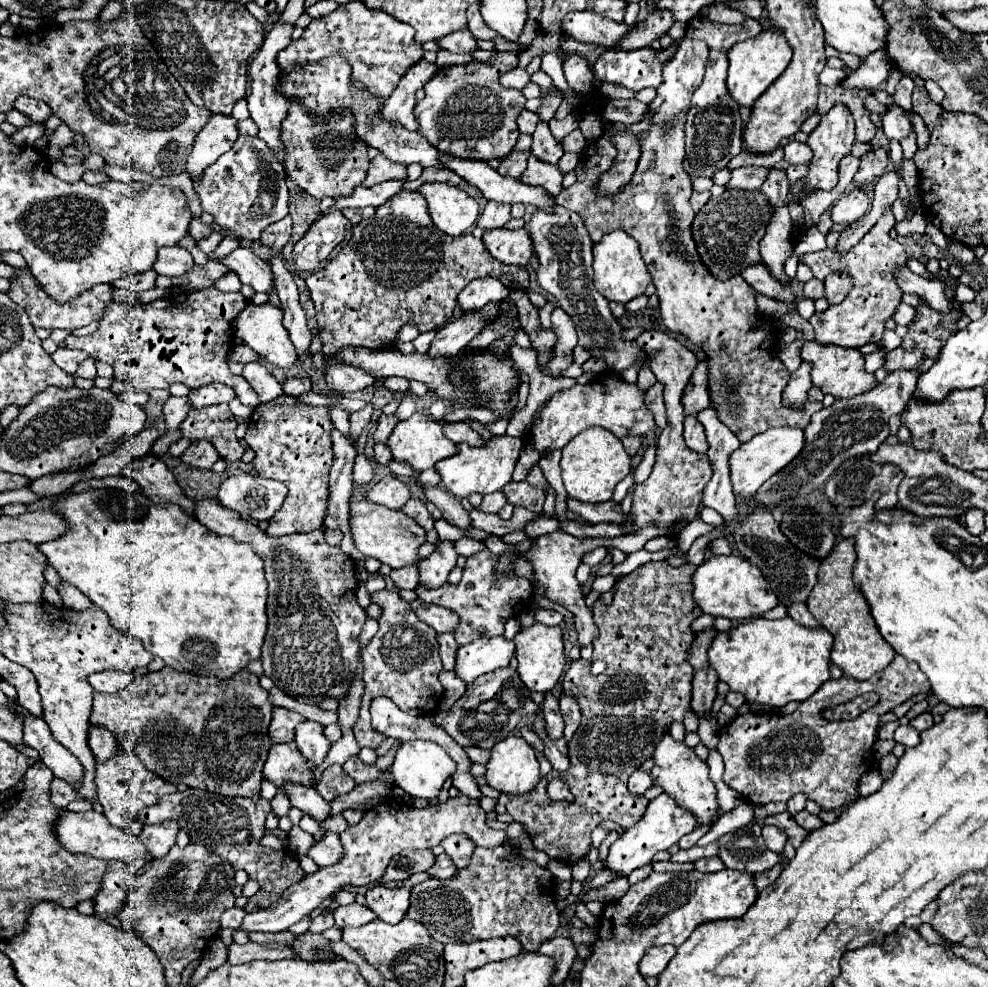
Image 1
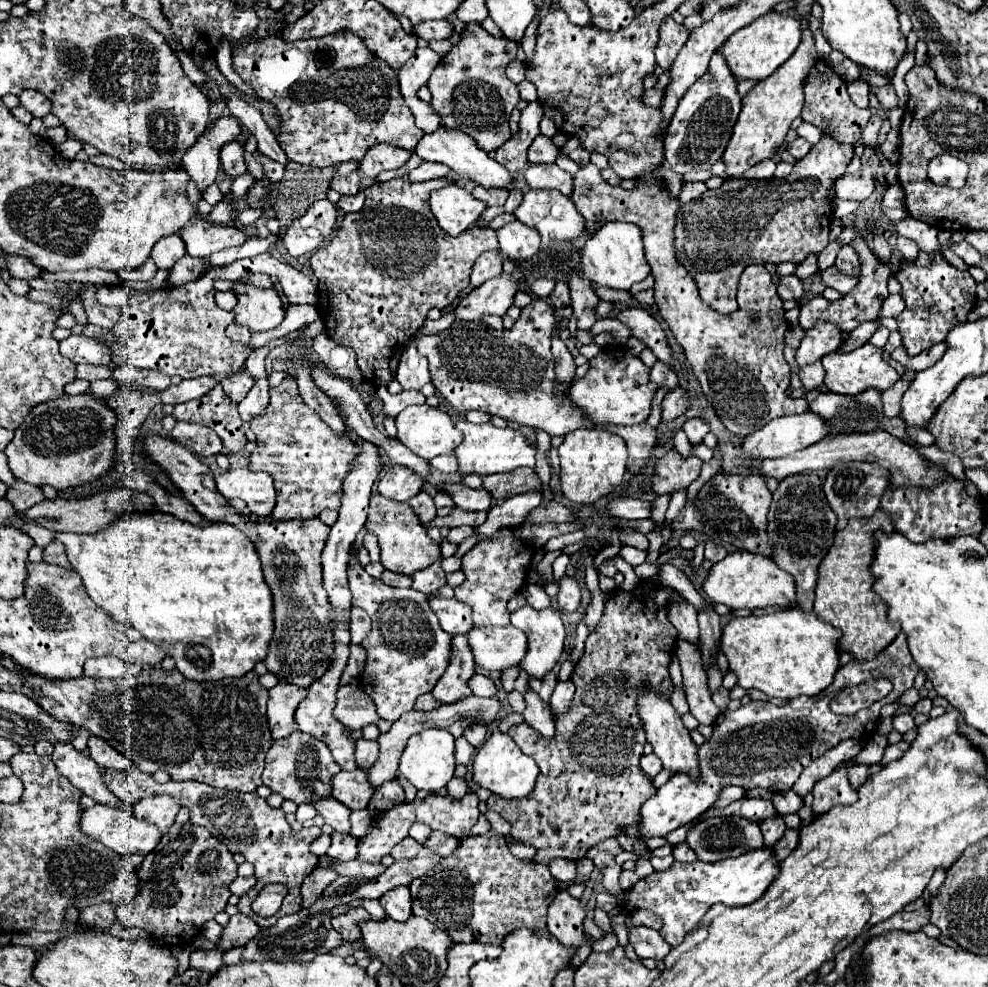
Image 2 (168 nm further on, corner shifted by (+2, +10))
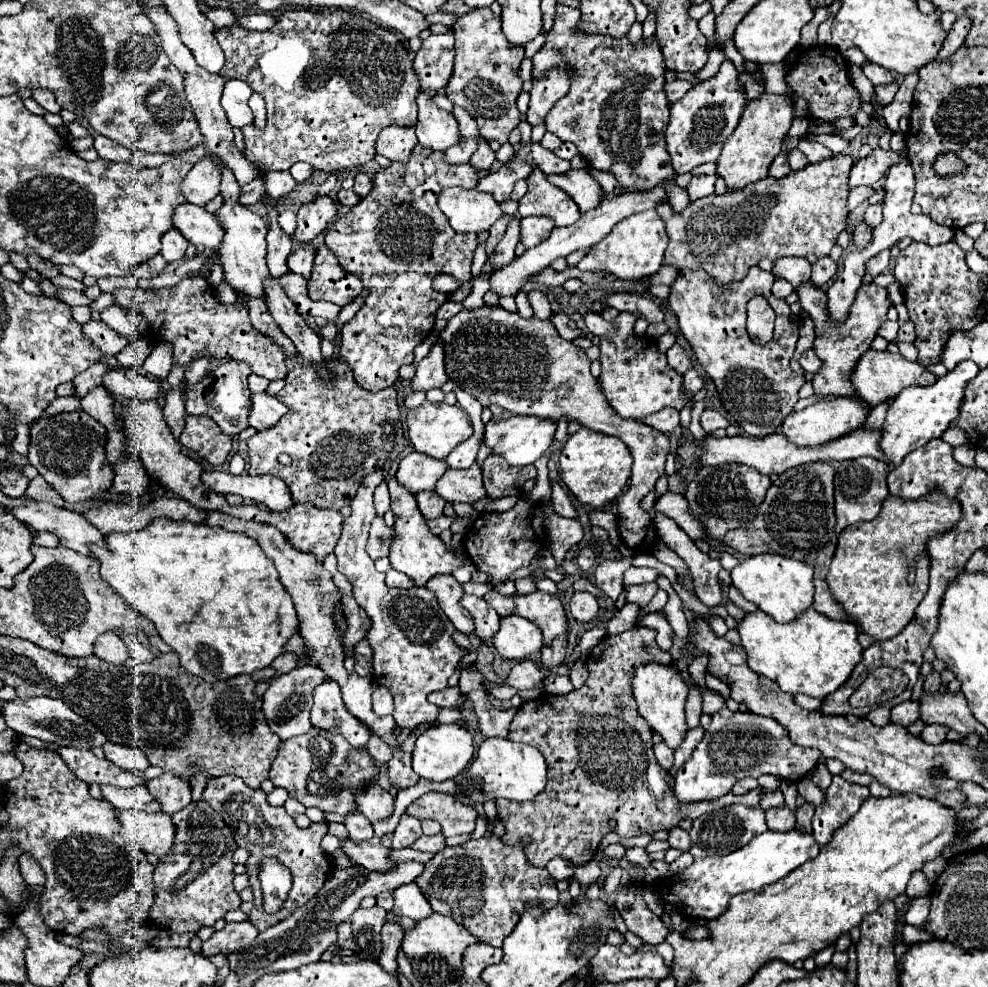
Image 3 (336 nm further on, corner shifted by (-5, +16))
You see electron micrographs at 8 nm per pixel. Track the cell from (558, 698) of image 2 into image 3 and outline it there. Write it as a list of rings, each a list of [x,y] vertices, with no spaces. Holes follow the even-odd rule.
[[[580,658],[576,664],[574,664],[574,668],[572,668],[572,672],[570,672],[570,680],[572,680],[572,684],[574,684],[574,688],[580,688],[582,684],[584,684],[584,680],[588,678],[588,670],[586,670],[586,660],[584,658]]]

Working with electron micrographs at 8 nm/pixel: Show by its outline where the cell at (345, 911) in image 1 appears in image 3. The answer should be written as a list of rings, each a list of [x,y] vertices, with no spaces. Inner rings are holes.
[[[380,906],[358,908],[350,920],[338,924],[336,946],[352,950],[362,960],[378,960],[382,952],[380,928],[386,922],[386,910]]]

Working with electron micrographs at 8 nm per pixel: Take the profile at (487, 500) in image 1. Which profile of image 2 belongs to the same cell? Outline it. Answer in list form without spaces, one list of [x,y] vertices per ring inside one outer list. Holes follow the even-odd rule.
[[[451,484],[451,486],[445,486],[445,488],[439,488],[439,490],[445,490],[451,494],[451,498],[455,500],[455,506],[463,508],[463,510],[489,510],[491,508],[491,494],[485,490],[485,488],[479,488],[479,490],[471,490],[463,484]]]

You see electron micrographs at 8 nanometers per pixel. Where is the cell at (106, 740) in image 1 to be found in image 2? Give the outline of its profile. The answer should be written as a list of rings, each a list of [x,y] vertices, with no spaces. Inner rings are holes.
[[[89,736],[89,756],[99,764],[99,766],[107,766],[107,768],[115,768],[121,772],[131,772],[133,770],[133,762],[129,758],[125,758],[123,754],[119,754],[117,750],[113,750],[103,738],[99,736]]]

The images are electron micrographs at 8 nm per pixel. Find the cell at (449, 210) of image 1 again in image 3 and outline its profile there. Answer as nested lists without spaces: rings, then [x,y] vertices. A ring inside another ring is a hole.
[[[444,188],[436,198],[440,210],[456,232],[488,232],[492,224],[504,216],[498,202],[476,188]]]

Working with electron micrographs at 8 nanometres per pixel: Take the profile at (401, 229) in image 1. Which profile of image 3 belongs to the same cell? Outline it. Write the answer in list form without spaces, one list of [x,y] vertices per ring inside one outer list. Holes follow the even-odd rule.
[[[418,144],[410,162],[392,162],[388,168],[380,168],[374,174],[372,192],[362,198],[360,204],[350,208],[348,214],[338,218],[328,230],[326,246],[336,254],[340,266],[358,276],[362,284],[370,288],[370,296],[362,310],[340,330],[340,358],[350,364],[360,388],[378,392],[386,386],[394,386],[398,382],[400,366],[414,362],[416,344],[428,338],[428,332],[434,328],[436,310],[448,298],[448,294],[432,290],[436,274],[452,274],[460,284],[472,280],[470,264],[478,246],[478,236],[454,232],[436,204],[436,194],[444,187],[476,188],[478,181],[477,171],[470,164],[448,164],[444,152],[430,152]]]

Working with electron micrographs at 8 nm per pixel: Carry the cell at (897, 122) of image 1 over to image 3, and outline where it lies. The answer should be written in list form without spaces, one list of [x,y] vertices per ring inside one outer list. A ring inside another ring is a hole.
[[[864,62],[864,64],[862,64],[862,72],[864,72],[864,76],[866,76],[874,86],[894,82],[892,74],[886,72],[886,68],[882,68],[882,66],[878,66],[878,64],[872,64],[872,62]]]

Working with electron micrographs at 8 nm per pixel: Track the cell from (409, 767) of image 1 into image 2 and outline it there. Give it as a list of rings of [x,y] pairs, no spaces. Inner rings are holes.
[[[431,728],[431,730],[423,730],[421,734],[415,734],[403,750],[403,756],[399,762],[399,776],[407,778],[417,790],[431,792],[431,790],[443,788],[453,778],[453,770],[455,770],[453,742],[455,738],[447,730],[439,730],[439,728]]]

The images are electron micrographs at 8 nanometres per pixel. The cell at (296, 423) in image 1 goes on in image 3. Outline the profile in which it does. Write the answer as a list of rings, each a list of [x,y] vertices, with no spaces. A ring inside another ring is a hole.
[[[326,360],[330,380],[320,378],[320,368],[310,364],[296,364],[288,376],[284,388],[276,398],[290,410],[280,418],[274,428],[258,432],[248,440],[250,476],[270,474],[278,476],[290,488],[294,502],[310,502],[318,508],[340,510],[350,504],[354,492],[362,480],[382,468],[394,450],[394,432],[384,436],[382,424],[394,426],[400,422],[400,406],[396,388],[384,388],[382,392],[366,392],[354,384],[354,376],[346,360]],[[280,454],[292,458],[290,466],[278,462]]]

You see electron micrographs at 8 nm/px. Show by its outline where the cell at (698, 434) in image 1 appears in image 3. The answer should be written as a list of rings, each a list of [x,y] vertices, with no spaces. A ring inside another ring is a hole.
[[[706,408],[704,410],[704,414],[702,414],[702,428],[710,434],[710,432],[714,432],[714,430],[718,430],[718,428],[728,428],[728,420],[720,414],[720,412],[716,412],[716,410],[712,410],[712,408]]]

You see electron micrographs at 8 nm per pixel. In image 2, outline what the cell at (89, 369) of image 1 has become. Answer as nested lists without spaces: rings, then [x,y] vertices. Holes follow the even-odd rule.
[[[77,364],[77,378],[83,380],[101,380],[101,378],[109,378],[111,376],[111,368],[109,366],[95,366],[95,364]]]

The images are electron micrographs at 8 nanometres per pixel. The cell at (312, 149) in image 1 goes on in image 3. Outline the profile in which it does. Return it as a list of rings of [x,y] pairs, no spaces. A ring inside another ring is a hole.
[[[356,174],[356,184],[354,184],[354,192],[360,196],[360,198],[364,198],[364,196],[368,196],[370,194],[370,190],[372,190],[372,180],[366,176],[366,174]]]

